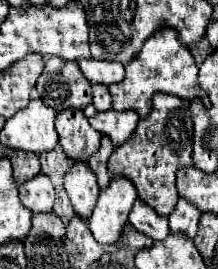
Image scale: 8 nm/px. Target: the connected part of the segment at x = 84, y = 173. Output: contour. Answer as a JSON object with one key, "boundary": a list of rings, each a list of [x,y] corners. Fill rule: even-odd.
{"boundary":[[[72,161],[64,175],[64,187],[76,215],[88,219],[94,209],[96,197],[100,193],[100,187],[96,183],[96,173],[88,167],[88,163]]]}

